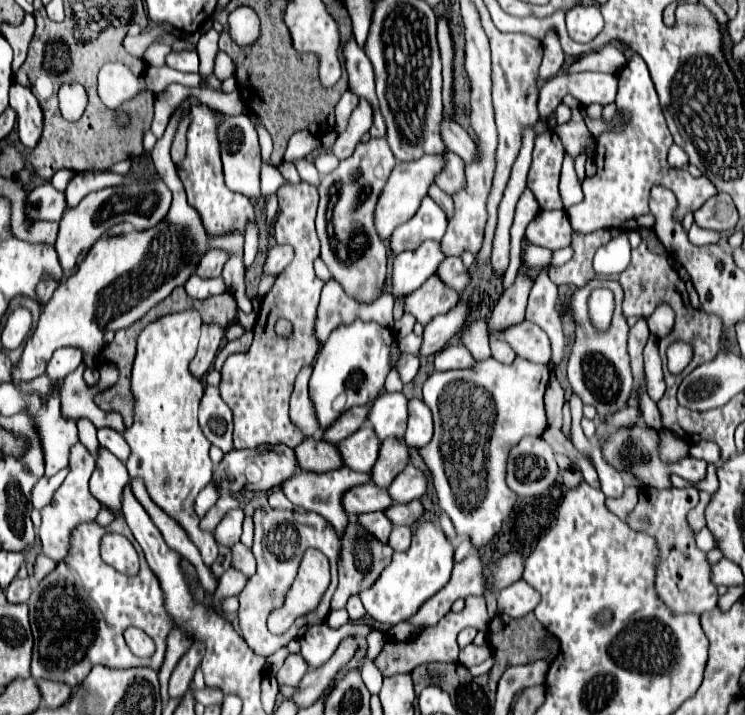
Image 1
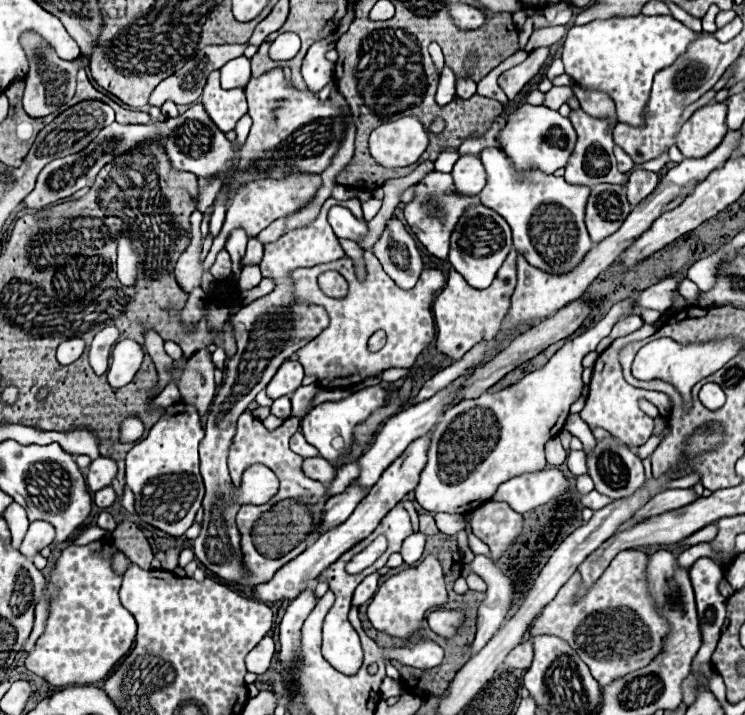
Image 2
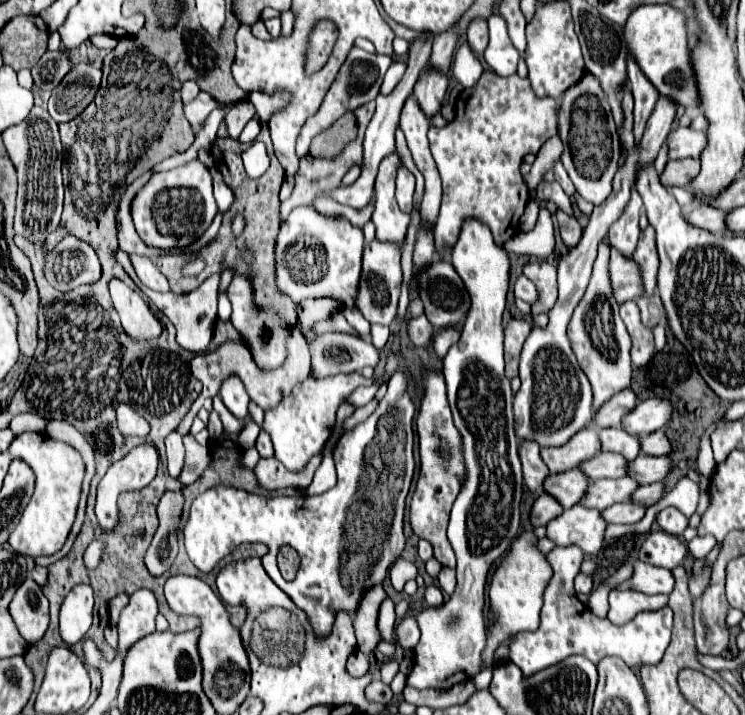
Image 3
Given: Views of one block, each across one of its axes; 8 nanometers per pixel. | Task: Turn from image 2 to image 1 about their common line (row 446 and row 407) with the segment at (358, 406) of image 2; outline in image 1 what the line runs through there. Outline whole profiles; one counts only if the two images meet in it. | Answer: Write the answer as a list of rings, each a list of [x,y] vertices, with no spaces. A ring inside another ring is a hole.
[[[360,320],[348,326],[338,326],[328,336],[328,342],[324,342],[324,346],[316,356],[316,368],[310,378],[310,396],[316,406],[316,414],[322,430],[328,428],[344,410],[376,400],[378,392],[384,386],[386,374],[390,372],[388,352],[392,340],[394,334],[388,328],[376,322],[360,322]],[[342,394],[346,396],[346,404],[342,410],[338,410],[334,408],[334,402]]]

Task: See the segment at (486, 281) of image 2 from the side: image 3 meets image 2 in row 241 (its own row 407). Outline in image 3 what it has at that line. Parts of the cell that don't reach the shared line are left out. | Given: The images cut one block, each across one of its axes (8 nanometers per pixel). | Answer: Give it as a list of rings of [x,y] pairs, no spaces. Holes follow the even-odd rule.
[[[464,222],[460,230],[460,238],[454,244],[452,250],[452,266],[464,280],[470,298],[472,308],[468,312],[468,318],[462,326],[462,336],[458,344],[448,350],[444,356],[444,378],[448,388],[448,402],[454,414],[454,424],[462,434],[464,442],[464,460],[468,468],[468,480],[464,482],[462,492],[458,494],[454,508],[450,512],[450,524],[448,524],[448,540],[456,552],[458,558],[458,586],[450,600],[446,600],[438,608],[424,608],[416,620],[420,626],[420,642],[414,648],[414,666],[412,672],[406,678],[406,686],[418,688],[418,690],[450,690],[452,686],[472,680],[478,672],[484,670],[482,652],[486,648],[486,618],[484,618],[484,606],[486,606],[486,578],[490,572],[490,566],[506,554],[512,540],[518,534],[520,526],[520,500],[524,492],[522,482],[522,464],[518,458],[518,440],[514,436],[514,418],[512,418],[512,390],[510,380],[504,374],[504,324],[502,314],[506,308],[506,294],[510,286],[510,258],[504,246],[496,246],[492,232],[482,222]]]

